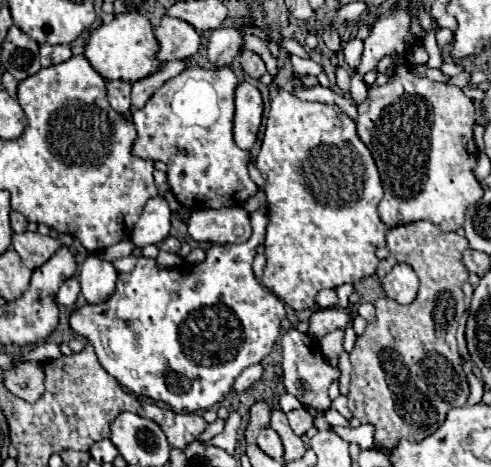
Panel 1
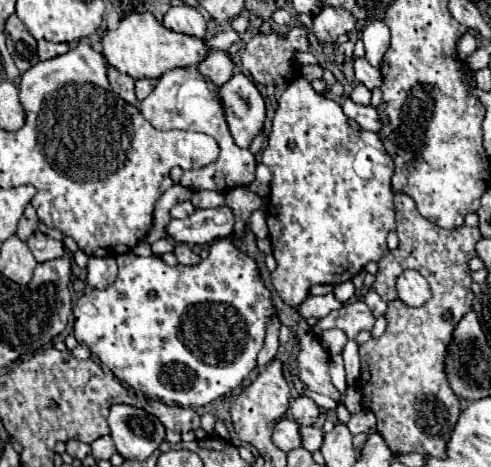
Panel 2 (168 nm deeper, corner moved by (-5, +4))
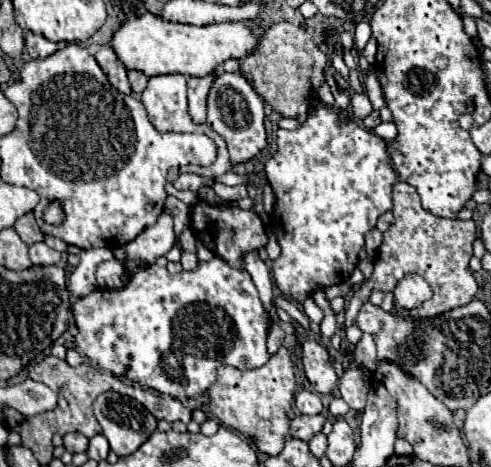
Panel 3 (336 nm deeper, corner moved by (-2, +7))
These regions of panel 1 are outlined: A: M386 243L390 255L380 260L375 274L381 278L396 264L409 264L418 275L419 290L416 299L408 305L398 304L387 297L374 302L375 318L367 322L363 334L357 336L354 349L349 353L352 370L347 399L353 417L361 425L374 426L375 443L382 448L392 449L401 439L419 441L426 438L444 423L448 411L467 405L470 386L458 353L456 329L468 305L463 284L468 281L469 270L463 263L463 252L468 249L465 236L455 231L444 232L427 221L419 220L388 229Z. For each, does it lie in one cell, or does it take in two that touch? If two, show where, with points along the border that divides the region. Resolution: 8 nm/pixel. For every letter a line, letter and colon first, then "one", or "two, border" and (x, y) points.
A: one

